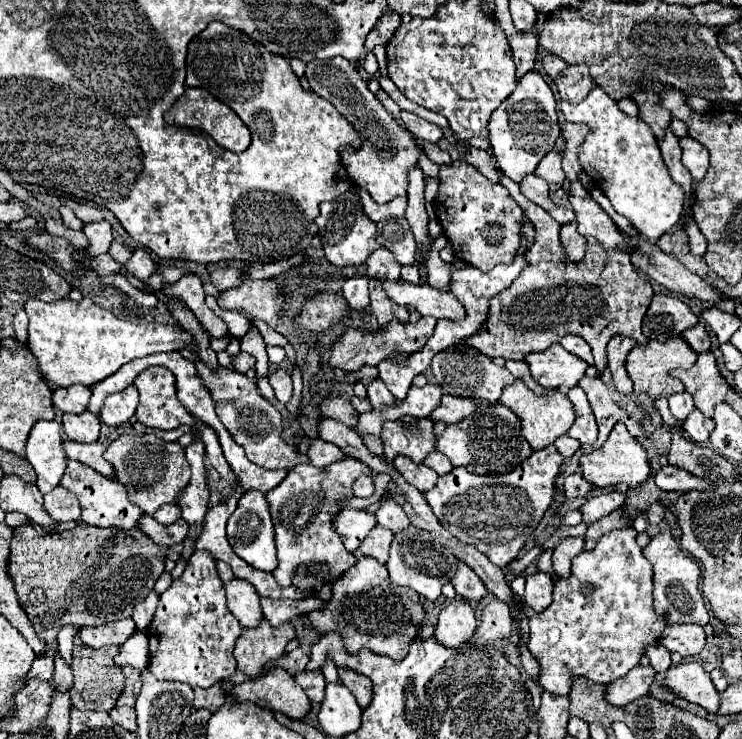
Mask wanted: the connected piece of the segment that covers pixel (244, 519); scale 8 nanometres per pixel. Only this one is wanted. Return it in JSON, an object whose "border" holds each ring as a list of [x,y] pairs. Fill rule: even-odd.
{"border":[[[250,489],[242,495],[236,511],[228,519],[226,535],[228,535],[228,541],[234,549],[234,553],[238,557],[242,557],[248,565],[252,565],[260,571],[274,571],[276,569],[278,559],[276,559],[276,545],[274,545],[274,525],[270,521],[268,501],[266,501],[264,493]]]}

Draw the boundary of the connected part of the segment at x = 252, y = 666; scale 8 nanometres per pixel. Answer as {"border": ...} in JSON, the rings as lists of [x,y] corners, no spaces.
{"border":[[[264,619],[256,629],[244,629],[234,649],[238,671],[250,679],[258,677],[268,661],[284,655],[284,647],[290,639],[294,639],[294,627],[290,623],[272,627]]]}

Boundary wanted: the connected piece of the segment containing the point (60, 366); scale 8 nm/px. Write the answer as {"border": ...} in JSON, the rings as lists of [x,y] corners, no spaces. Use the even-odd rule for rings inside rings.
{"border":[[[86,297],[80,303],[70,299],[54,303],[32,299],[24,303],[24,309],[30,317],[28,349],[38,359],[42,377],[58,387],[70,387],[76,383],[90,387],[116,373],[128,361],[152,353],[182,349],[196,353],[196,341],[192,339],[192,333],[186,333],[182,327],[122,321]]]}

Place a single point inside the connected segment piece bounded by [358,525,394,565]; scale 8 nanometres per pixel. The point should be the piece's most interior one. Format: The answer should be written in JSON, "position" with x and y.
{"position":[376,545]}

